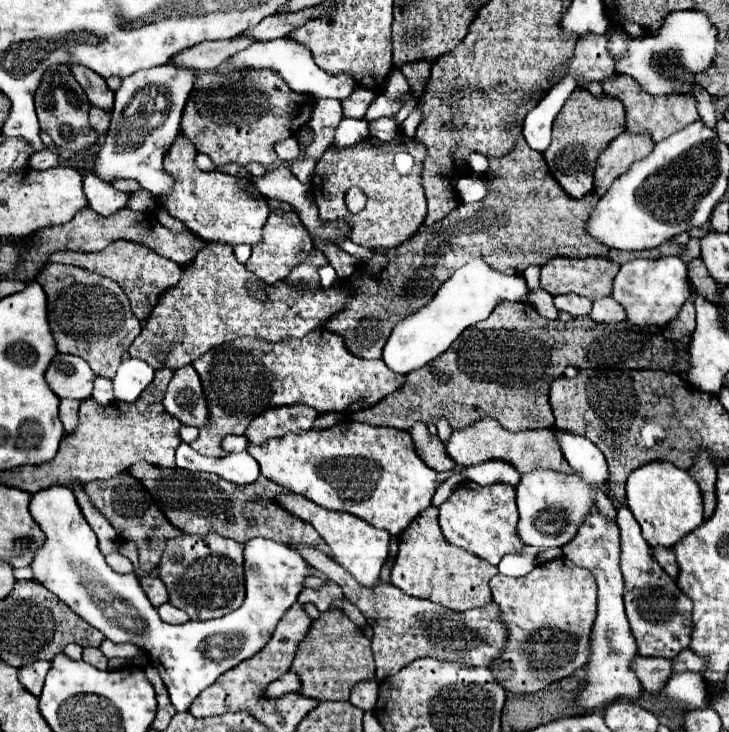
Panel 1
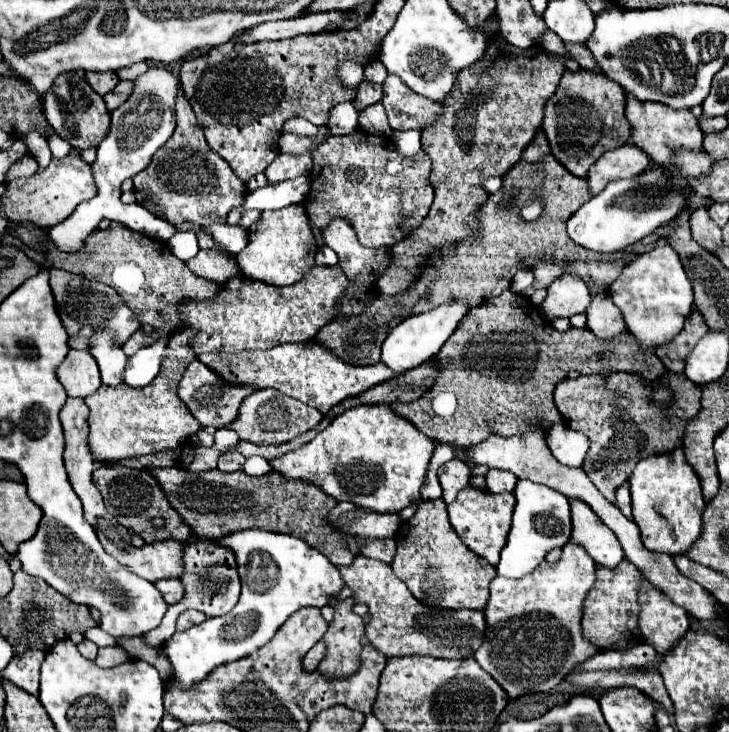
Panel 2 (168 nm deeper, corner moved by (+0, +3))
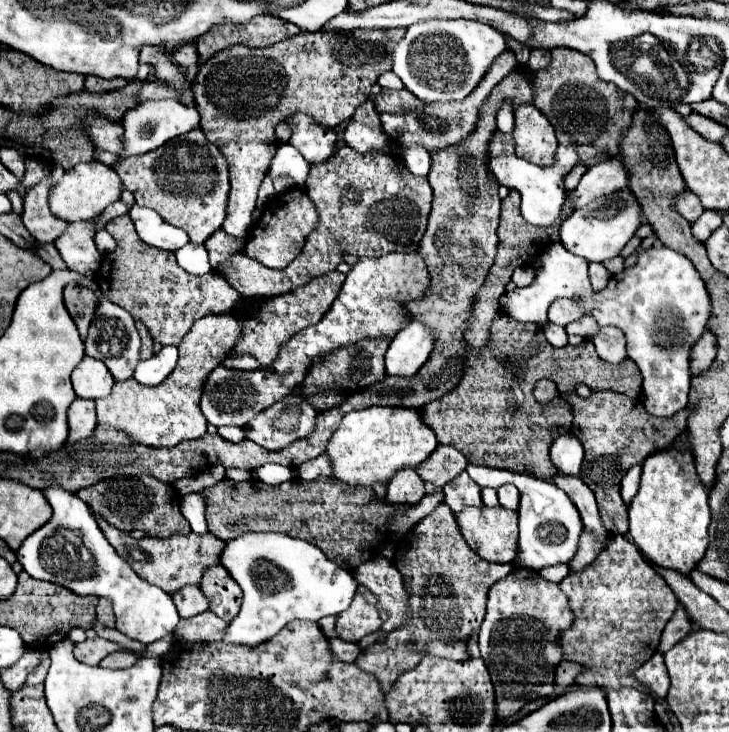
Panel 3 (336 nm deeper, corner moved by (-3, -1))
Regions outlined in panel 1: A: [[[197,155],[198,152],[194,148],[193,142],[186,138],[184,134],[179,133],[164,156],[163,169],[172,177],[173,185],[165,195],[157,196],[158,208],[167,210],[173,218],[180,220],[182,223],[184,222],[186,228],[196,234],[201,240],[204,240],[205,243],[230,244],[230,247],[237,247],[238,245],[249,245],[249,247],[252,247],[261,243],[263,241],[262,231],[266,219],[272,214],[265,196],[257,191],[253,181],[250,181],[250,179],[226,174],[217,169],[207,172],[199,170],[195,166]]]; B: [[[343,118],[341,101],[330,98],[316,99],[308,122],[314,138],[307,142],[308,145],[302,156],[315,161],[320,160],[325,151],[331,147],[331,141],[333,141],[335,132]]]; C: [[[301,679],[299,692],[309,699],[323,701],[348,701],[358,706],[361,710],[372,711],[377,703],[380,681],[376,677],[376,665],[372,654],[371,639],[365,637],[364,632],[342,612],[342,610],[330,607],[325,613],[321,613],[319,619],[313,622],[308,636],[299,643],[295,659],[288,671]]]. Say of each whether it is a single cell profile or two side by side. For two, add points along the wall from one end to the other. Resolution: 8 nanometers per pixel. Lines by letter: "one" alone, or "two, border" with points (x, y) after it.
A: one
B: one
C: two, border (375, 677), (373, 676), (358, 682), (351, 689), (348, 700)

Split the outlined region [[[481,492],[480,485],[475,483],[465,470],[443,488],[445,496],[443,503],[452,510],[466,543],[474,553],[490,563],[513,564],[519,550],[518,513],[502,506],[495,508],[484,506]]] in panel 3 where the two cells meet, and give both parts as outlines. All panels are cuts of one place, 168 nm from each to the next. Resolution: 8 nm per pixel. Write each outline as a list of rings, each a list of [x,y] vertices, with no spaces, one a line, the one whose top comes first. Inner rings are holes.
[[[465,470],[443,488],[445,496],[443,503],[448,505],[454,516],[457,516],[466,507],[483,508],[481,492],[480,485],[475,483]]]
[[[466,507],[455,516],[458,527],[470,549],[484,561],[513,564],[518,554],[519,517],[517,511],[504,507]]]

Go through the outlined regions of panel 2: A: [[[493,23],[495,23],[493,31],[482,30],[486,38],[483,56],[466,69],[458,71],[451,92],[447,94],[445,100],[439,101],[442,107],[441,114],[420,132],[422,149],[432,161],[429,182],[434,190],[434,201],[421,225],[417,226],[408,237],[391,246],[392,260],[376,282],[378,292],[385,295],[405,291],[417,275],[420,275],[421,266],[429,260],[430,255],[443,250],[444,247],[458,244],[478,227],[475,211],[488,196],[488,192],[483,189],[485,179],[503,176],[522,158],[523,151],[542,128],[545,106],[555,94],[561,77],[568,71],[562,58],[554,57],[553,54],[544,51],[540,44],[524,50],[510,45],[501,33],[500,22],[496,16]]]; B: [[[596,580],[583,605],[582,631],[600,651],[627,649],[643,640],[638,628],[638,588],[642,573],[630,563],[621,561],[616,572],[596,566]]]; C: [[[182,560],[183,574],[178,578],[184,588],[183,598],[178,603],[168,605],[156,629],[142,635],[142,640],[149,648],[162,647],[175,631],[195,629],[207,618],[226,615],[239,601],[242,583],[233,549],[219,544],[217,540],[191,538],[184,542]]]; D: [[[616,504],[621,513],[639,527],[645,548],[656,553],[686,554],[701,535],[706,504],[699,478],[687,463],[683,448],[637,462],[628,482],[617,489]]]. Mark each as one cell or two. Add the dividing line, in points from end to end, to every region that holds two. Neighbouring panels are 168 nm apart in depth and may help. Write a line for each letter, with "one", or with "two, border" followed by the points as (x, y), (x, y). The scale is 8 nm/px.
A: one
B: one
C: two, border (207, 617), (196, 609), (189, 608), (184, 610), (176, 619), (175, 630)
D: two, border (628, 482), (630, 501), (632, 519)

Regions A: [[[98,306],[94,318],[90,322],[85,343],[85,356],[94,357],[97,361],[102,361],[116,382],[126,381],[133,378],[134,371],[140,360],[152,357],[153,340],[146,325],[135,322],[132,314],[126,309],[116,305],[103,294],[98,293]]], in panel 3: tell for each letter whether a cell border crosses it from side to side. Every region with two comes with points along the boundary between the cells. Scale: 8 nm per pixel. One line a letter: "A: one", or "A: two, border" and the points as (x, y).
A: two, border (135, 322), (141, 342), (141, 359)

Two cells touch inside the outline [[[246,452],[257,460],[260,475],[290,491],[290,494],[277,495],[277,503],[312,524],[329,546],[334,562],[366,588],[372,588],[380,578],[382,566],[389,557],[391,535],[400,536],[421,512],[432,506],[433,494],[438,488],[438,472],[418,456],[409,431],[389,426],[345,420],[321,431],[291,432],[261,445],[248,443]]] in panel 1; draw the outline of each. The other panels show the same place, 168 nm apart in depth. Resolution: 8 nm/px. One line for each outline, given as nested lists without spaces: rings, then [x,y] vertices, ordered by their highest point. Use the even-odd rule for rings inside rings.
[[[345,420],[321,431],[310,429],[298,433],[291,432],[282,438],[264,441],[261,445],[248,443],[246,452],[257,460],[260,475],[279,484],[282,489],[299,494],[322,508],[349,512],[373,527],[384,529],[397,537],[421,512],[432,506],[433,494],[438,488],[438,472],[429,468],[418,456],[409,431],[389,426],[372,426]]]
[[[299,494],[277,495],[277,503],[298,516],[305,523],[313,525],[317,533],[325,540],[333,553],[334,562],[341,565],[345,571],[354,576],[354,580],[363,584],[363,587],[372,588],[380,578],[383,564],[387,561],[390,551],[391,535],[384,529],[377,529],[358,516],[349,512],[338,512],[322,508],[319,504],[305,499]]]

